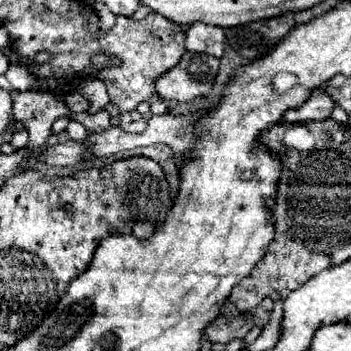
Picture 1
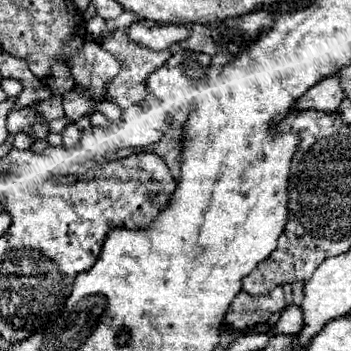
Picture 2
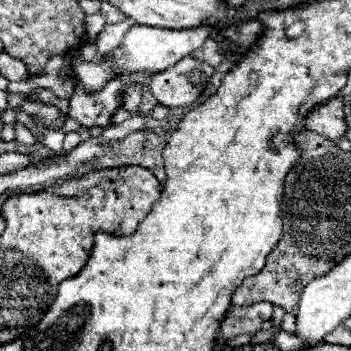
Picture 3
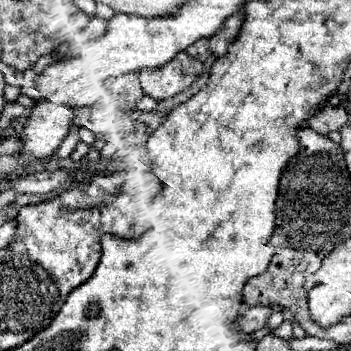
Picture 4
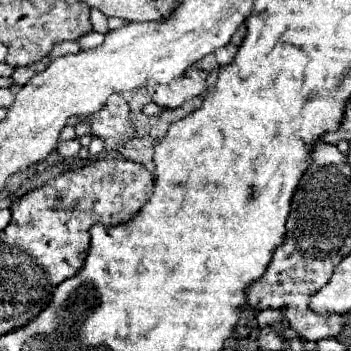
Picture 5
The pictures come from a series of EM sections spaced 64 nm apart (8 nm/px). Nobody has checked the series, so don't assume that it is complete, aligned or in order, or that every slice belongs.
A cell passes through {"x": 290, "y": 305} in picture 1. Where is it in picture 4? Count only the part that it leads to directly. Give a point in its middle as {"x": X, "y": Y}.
{"x": 344, "y": 274}

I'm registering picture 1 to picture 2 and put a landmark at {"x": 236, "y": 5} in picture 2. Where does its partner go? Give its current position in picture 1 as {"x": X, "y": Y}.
{"x": 247, "y": 11}

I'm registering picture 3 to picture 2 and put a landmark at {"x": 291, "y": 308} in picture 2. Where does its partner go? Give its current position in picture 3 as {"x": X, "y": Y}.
{"x": 276, "y": 324}

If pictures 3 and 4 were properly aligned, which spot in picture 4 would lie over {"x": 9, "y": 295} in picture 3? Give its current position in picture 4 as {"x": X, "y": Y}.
{"x": 18, "y": 303}

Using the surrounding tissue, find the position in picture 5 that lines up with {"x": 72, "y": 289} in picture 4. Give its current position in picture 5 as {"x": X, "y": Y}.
{"x": 63, "y": 281}

